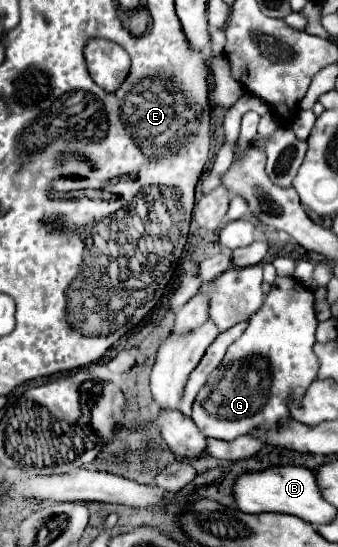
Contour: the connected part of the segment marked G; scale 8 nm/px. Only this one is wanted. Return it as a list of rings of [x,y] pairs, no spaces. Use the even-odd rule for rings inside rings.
[[[278,276],[262,308],[250,318],[246,332],[230,344],[222,364],[198,392],[192,420],[200,432],[216,440],[236,440],[258,428],[286,422],[290,418],[290,402],[304,396],[318,372],[318,358],[312,350],[316,326],[312,290],[296,278]]]

